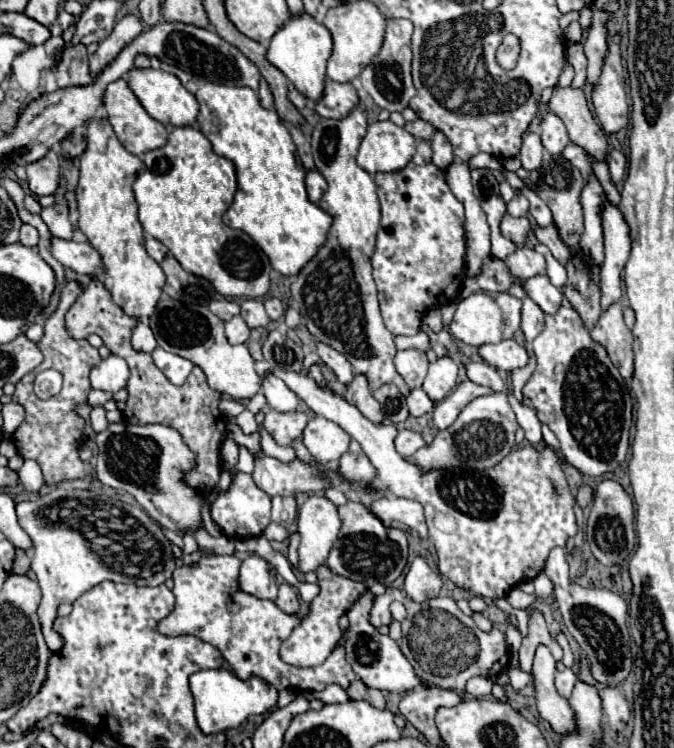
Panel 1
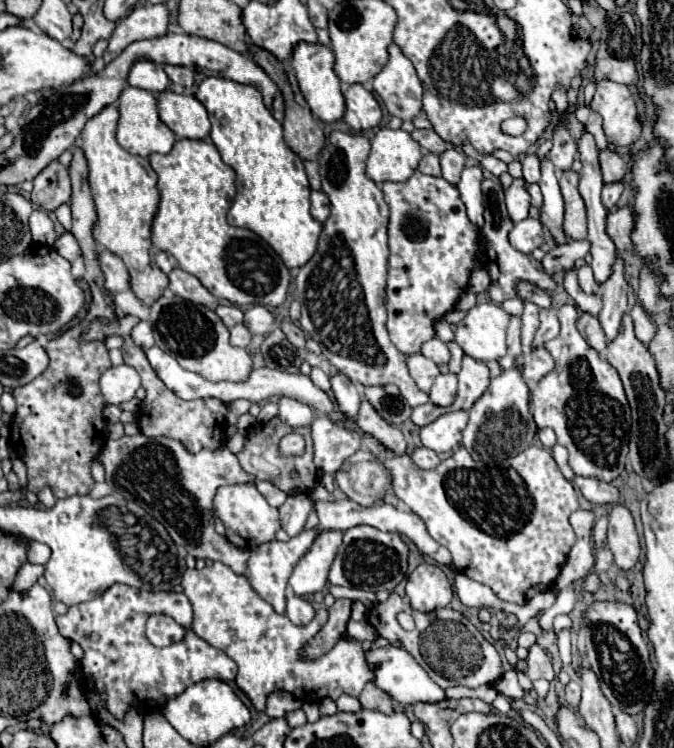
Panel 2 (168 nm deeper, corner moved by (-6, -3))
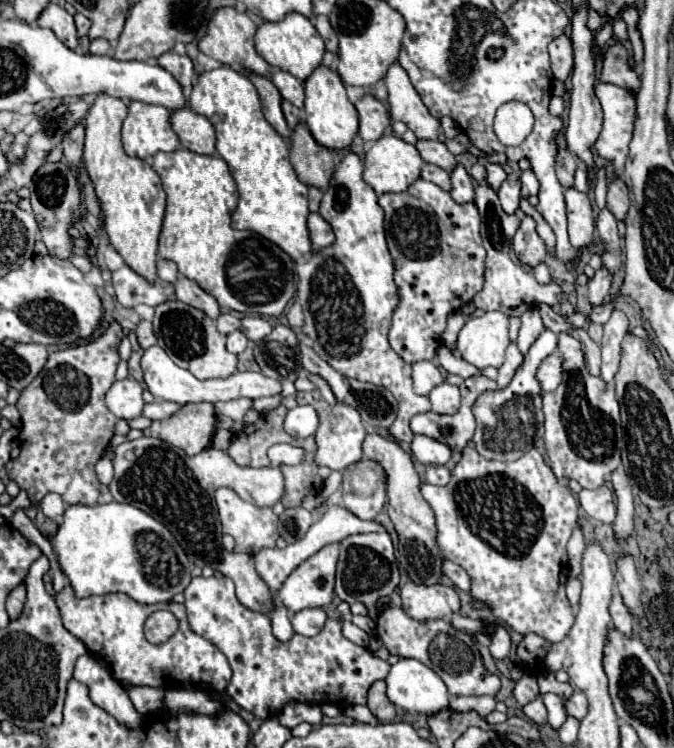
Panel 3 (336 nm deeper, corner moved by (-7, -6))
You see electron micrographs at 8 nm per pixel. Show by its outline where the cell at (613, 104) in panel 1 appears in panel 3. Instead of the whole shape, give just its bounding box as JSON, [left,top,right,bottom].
[594,84,636,176]

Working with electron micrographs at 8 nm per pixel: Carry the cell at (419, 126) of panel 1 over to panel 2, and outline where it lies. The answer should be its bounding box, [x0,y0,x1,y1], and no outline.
[413,129,449,155]

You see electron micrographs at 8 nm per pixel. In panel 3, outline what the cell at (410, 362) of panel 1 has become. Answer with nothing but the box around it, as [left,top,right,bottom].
[412,362,444,396]

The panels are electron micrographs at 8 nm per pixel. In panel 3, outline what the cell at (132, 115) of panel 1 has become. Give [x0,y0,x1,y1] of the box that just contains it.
[122,102,180,158]

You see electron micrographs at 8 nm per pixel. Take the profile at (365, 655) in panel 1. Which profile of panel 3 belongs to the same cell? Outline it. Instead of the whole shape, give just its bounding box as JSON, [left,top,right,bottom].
[386,658,448,714]

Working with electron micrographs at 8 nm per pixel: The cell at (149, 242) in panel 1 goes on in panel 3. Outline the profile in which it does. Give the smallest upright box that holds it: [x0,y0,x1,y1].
[158,260,178,282]

